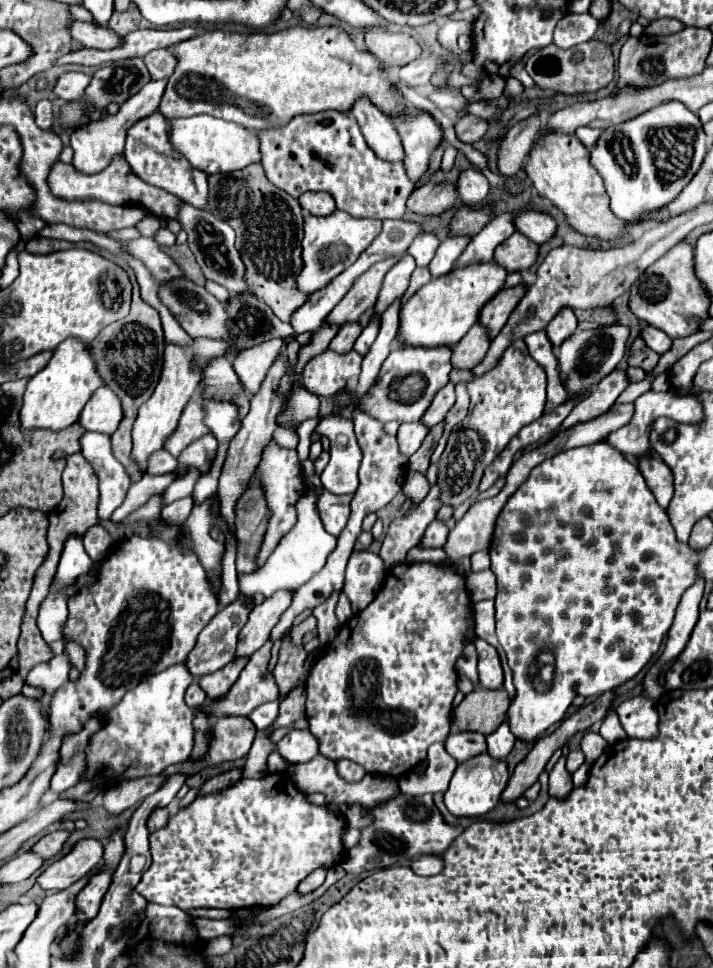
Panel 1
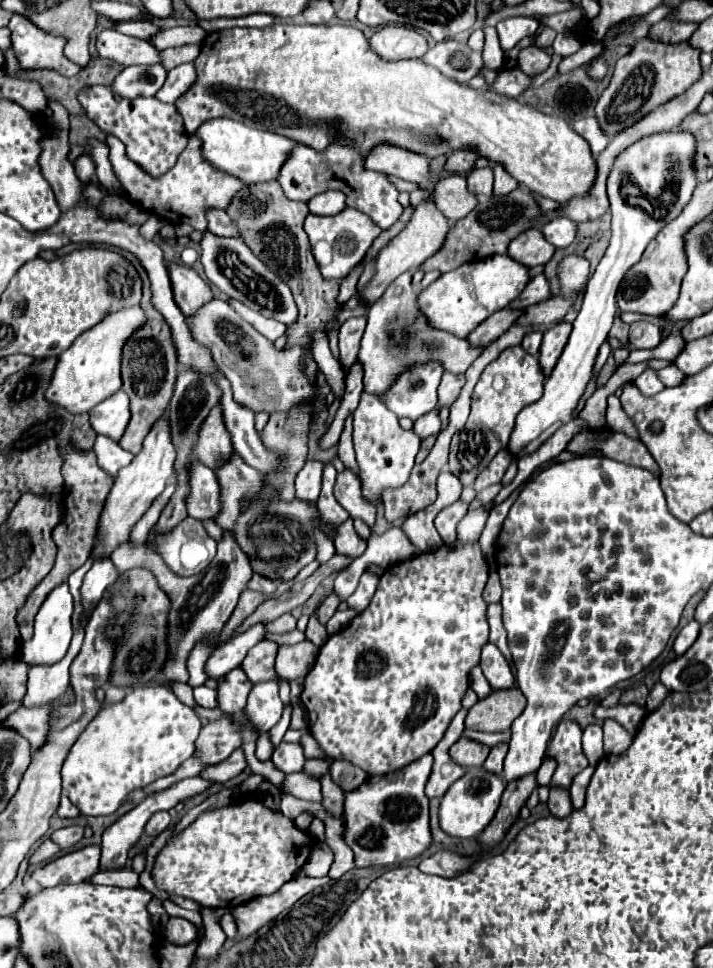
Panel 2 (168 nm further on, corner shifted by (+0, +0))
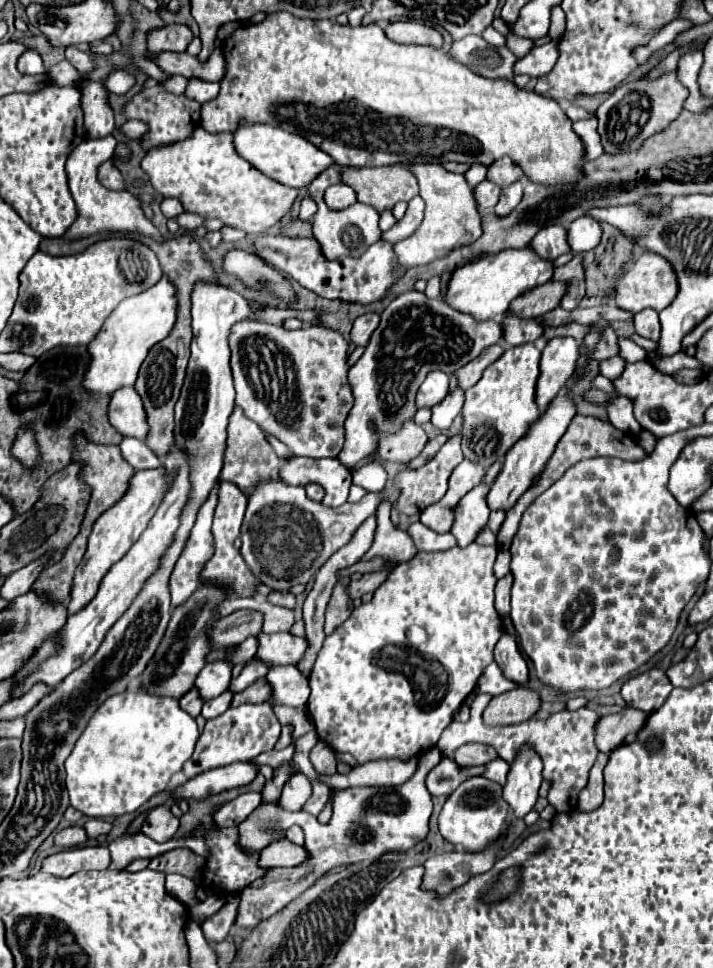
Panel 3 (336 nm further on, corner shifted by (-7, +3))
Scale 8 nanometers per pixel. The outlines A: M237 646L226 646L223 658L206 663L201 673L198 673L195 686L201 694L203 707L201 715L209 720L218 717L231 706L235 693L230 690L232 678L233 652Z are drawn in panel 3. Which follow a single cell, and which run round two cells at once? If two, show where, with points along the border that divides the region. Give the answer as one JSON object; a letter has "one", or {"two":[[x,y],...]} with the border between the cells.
{"A":{"two":[[229,688],[216,696],[203,702]]}}

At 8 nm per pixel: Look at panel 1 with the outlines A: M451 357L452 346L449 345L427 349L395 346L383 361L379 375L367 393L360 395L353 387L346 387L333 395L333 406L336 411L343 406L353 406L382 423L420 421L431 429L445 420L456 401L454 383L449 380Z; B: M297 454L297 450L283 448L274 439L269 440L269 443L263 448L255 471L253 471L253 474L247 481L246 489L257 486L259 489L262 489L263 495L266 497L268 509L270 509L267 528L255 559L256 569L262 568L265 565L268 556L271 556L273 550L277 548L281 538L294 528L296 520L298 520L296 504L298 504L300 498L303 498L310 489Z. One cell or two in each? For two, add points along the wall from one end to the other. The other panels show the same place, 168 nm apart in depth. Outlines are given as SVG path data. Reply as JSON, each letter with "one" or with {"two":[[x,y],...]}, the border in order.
{"A":{"two":[[449,380],[432,398],[420,420]]},"B":"one"}

